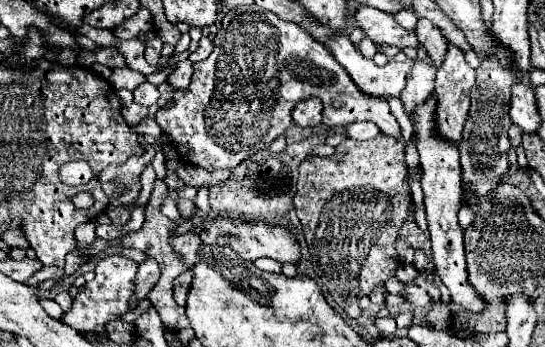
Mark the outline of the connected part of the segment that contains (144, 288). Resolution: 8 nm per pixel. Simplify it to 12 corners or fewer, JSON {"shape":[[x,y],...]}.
{"shape":[[147,256],[137,270],[137,298],[147,298],[159,274],[157,260]]}

